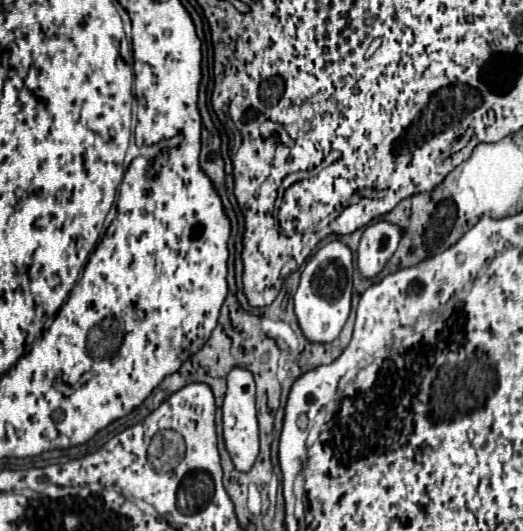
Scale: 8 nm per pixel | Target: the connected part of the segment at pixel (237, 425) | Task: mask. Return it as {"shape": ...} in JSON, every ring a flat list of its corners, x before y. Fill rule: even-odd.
{"shape":[[233,368,227,378,227,396,223,402,223,438,227,452,239,472,249,472,259,454,259,430,257,430,257,414,255,414,255,384,249,370]]}

